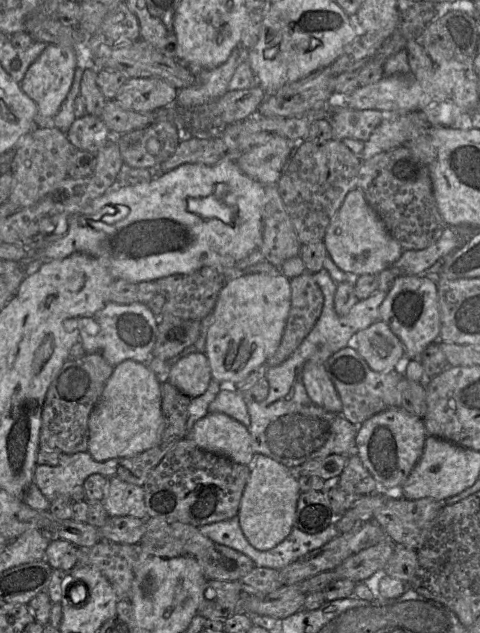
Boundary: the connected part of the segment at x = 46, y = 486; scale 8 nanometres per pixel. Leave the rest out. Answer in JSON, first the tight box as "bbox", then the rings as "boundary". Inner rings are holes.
{"bbox":[33,452,121,503],"boundary":[[[87,452],[63,454],[56,466],[37,465],[34,471],[33,482],[38,486],[42,494],[51,503],[60,495],[71,495],[76,486],[82,486],[85,480],[92,474],[100,474],[106,478],[116,475],[121,458],[112,458],[104,462],[98,462]]]}

